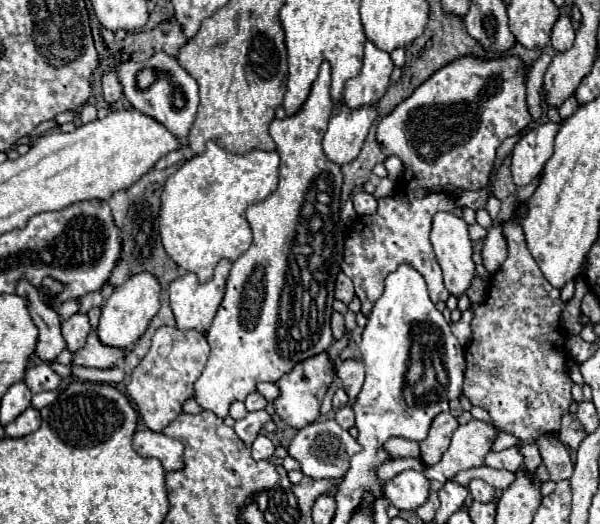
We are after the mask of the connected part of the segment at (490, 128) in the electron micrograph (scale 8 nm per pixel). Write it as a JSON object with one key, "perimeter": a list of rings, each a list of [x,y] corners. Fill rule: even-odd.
{"perimeter":[[[464,56],[464,58],[460,58],[460,60],[454,60],[452,64],[444,66],[444,68],[438,70],[438,72],[434,72],[420,88],[416,88],[416,92],[414,92],[408,100],[404,100],[402,104],[398,104],[392,114],[388,114],[386,118],[380,120],[378,130],[376,130],[376,138],[378,138],[378,144],[380,144],[382,152],[384,152],[386,156],[398,156],[398,158],[404,162],[404,168],[406,168],[406,170],[404,170],[402,182],[400,182],[402,188],[398,188],[398,192],[396,192],[394,196],[380,198],[380,200],[378,200],[378,210],[376,210],[374,214],[370,214],[370,216],[362,216],[362,218],[356,222],[356,226],[348,232],[348,238],[346,238],[344,260],[342,260],[342,272],[354,282],[356,296],[360,298],[360,302],[362,302],[362,312],[364,312],[366,316],[368,316],[368,312],[372,310],[372,304],[374,304],[374,302],[380,298],[380,294],[382,294],[384,278],[386,278],[390,272],[394,272],[402,262],[412,264],[412,266],[426,278],[428,292],[430,292],[430,298],[432,298],[434,302],[438,302],[438,300],[446,302],[446,300],[448,300],[450,292],[448,292],[448,288],[446,288],[444,282],[442,282],[442,270],[440,270],[440,264],[438,264],[438,260],[436,260],[436,254],[434,254],[432,242],[430,242],[430,228],[432,228],[432,216],[434,216],[436,212],[440,212],[440,210],[450,210],[450,212],[462,216],[462,210],[454,204],[454,198],[452,198],[452,196],[448,196],[448,194],[436,194],[436,192],[426,192],[424,186],[454,184],[454,186],[460,186],[460,188],[466,188],[466,190],[480,190],[482,186],[488,186],[488,184],[490,184],[490,172],[492,172],[492,166],[494,166],[494,160],[496,160],[496,150],[498,150],[498,146],[500,146],[508,136],[514,136],[514,134],[518,134],[520,130],[524,130],[530,122],[532,122],[532,118],[530,118],[530,112],[528,112],[528,106],[526,106],[526,70],[524,70],[522,60],[520,60],[520,58],[514,58],[514,56],[512,56],[512,58],[500,58],[500,60],[482,60],[482,58],[474,58],[474,56]],[[462,108],[466,108],[466,112],[472,112],[472,116],[470,116],[470,118],[472,118],[472,128],[454,128],[456,124],[460,124],[460,120],[456,118],[456,114],[458,114],[458,110],[462,110]]]}

